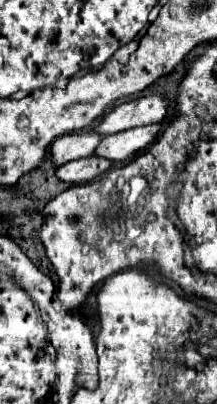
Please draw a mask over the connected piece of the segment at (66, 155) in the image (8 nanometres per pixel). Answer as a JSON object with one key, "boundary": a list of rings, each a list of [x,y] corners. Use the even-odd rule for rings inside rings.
{"boundary":[[[81,132],[81,134],[67,134],[57,138],[57,142],[53,142],[51,146],[51,154],[53,154],[53,162],[57,166],[63,166],[65,162],[77,160],[77,158],[85,158],[91,156],[97,146],[101,144],[101,140],[105,138],[105,134],[99,132]]]}

